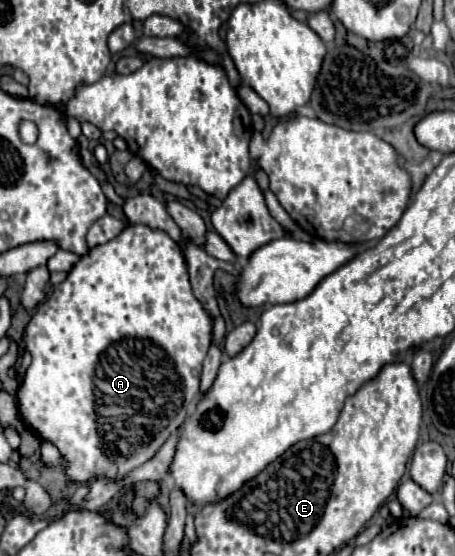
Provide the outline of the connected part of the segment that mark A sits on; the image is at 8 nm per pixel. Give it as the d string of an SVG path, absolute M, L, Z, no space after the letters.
M130 224L126 226L114 240L94 246L86 256L82 256L76 266L68 272L68 278L58 284L46 302L42 302L36 308L36 314L30 318L26 326L26 348L32 356L32 362L26 370L26 378L22 388L18 390L18 410L26 426L34 428L44 440L58 446L62 456L68 462L68 476L74 482L90 482L100 476L112 476L120 478L128 474L130 470L138 468L146 460L150 460L156 450L172 436L176 434L178 426L184 422L188 408L194 404L196 396L200 394L200 374L202 374L202 360L212 344L212 316L204 310L204 304L194 296L190 278L188 278L188 266L182 254L182 248L178 242L174 242L166 232L152 230L144 224Z

